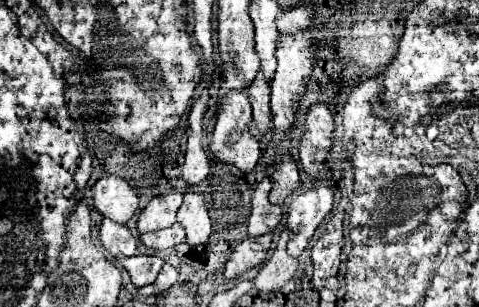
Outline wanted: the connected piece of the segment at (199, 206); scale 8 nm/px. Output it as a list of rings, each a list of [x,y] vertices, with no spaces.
[[[186,192],[184,194],[184,202],[178,210],[178,222],[184,226],[186,242],[190,246],[204,244],[208,240],[212,222],[208,216],[204,194],[200,194],[200,192]]]

